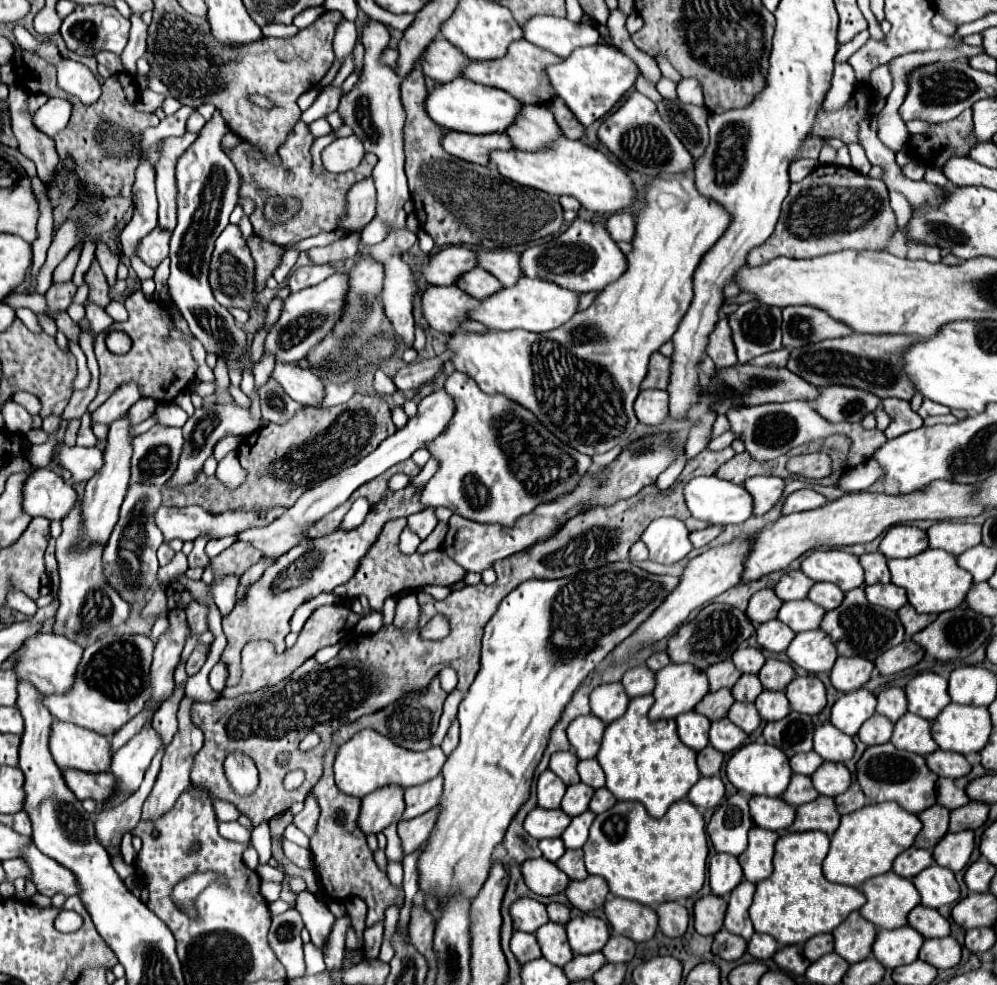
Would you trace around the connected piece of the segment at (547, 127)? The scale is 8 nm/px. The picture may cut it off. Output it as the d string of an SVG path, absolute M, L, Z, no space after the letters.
M525 105L507 129L507 135L517 149L539 151L551 147L555 143L553 139L563 137L563 131L559 131L559 125L545 105Z

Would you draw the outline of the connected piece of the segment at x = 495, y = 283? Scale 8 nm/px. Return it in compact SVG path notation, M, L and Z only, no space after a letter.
M475 267L473 271L465 273L457 281L457 285L459 285L459 289L463 289L467 295L471 295L475 299L487 299L487 295L493 295L495 291L503 289L499 279L495 279L489 271L483 271L481 267Z

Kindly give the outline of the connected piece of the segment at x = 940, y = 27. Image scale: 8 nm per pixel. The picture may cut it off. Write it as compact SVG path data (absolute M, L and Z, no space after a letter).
M937 10L932 19L932 25L937 31L947 36L953 35L957 29L957 25L947 21Z

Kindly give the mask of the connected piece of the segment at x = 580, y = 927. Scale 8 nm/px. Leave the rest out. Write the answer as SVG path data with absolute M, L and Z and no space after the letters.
M577 915L567 925L567 939L575 955L587 955L601 951L609 941L609 927L605 921L593 915Z

